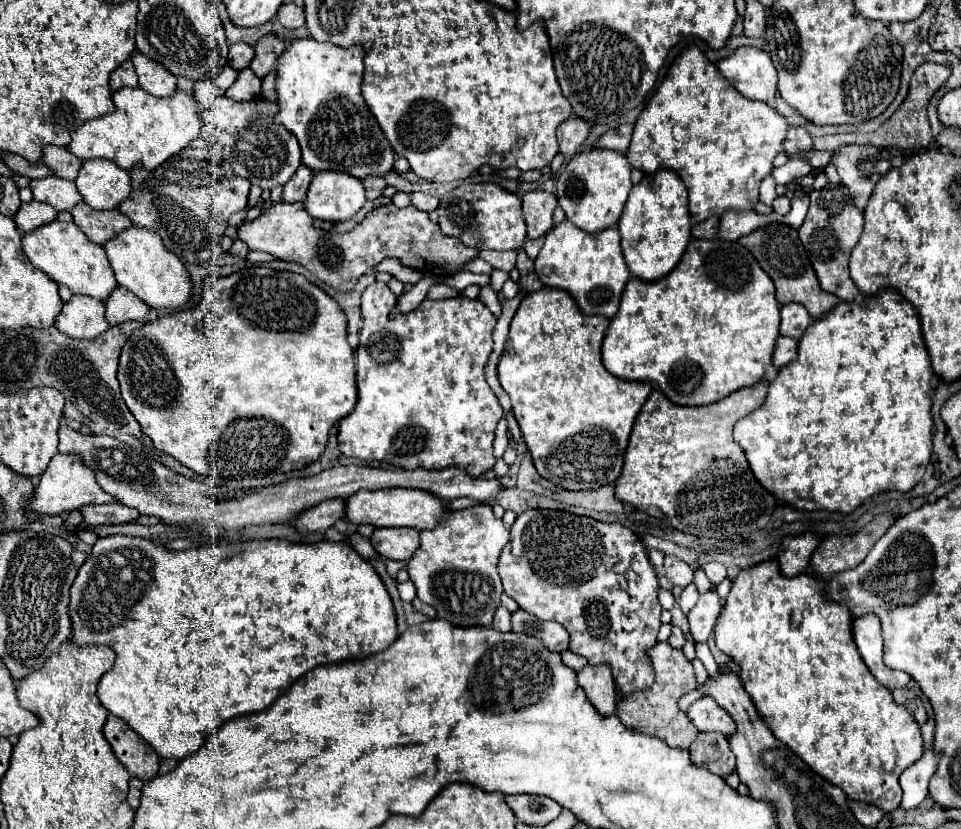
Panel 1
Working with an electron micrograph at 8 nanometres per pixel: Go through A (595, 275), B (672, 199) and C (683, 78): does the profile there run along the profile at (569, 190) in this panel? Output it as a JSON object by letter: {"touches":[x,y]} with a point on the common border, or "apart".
{"A":{"touches":[588,231]},"B":{"touches":[623,205]},"C":{"touches":[628,161]}}

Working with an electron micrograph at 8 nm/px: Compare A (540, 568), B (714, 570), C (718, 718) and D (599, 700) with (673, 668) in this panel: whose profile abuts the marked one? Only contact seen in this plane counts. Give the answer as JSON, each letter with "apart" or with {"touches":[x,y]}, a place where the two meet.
{"A":{"touches":[653,672]},"B":"apart","C":{"touches":[692,722]},"D":{"touches":[615,703]}}

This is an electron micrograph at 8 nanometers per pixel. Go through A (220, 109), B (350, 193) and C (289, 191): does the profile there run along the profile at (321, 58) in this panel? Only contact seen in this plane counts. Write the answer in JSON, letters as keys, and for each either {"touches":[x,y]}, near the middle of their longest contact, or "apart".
{"A":{"touches":[288,130]},"B":{"touches":[339,171]},"C":{"touches":[308,166]}}

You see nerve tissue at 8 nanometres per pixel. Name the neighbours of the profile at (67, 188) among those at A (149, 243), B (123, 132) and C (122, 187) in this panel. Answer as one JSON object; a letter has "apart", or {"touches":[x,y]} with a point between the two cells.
{"A":"apart","B":"apart","C":{"touches":[78,190]}}

